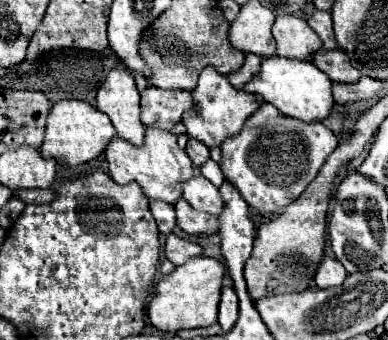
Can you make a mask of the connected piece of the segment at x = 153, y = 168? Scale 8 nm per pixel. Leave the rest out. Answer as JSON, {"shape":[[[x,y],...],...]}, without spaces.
{"shape":[[[147,128],[145,146],[141,146],[141,148],[131,146],[125,140],[111,140],[105,150],[105,158],[109,164],[109,174],[117,184],[137,182],[143,188],[147,198],[163,200],[169,204],[175,204],[179,198],[183,198],[181,188],[195,174],[193,162],[177,146],[177,138],[171,132],[161,132],[155,128]]]}

